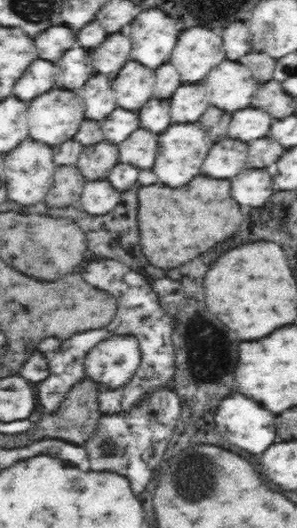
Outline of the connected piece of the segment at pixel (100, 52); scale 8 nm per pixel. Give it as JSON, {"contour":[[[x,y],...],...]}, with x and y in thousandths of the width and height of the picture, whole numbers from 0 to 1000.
{"contour":[[[401,61],[374,64],[333,91],[306,98],[320,133],[380,152],[414,129],[414,121],[434,114],[434,95],[441,95],[441,80],[414,64]]]}

